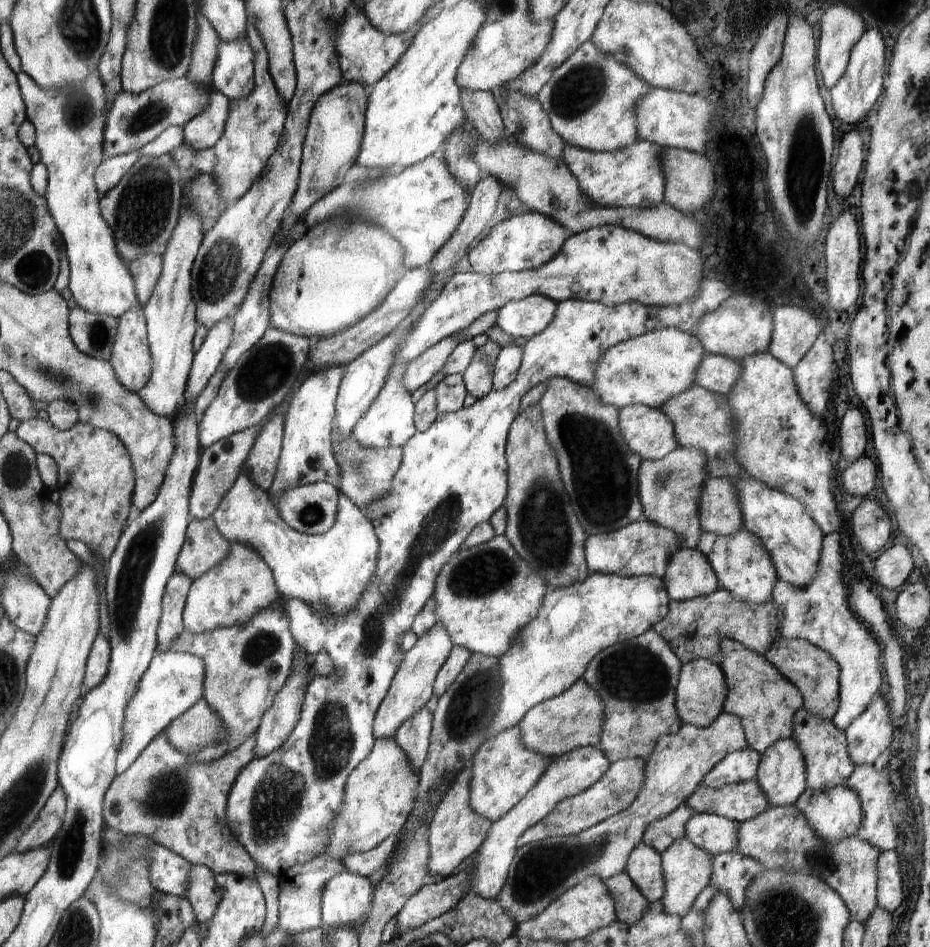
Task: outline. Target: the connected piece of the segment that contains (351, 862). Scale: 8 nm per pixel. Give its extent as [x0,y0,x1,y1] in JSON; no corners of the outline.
[342,836,398,876]

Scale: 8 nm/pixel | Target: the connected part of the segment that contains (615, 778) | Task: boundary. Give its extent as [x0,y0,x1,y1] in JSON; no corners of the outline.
[520,758,646,846]

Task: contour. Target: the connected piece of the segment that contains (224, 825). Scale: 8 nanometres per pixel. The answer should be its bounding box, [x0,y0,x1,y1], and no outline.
[105,731,257,880]

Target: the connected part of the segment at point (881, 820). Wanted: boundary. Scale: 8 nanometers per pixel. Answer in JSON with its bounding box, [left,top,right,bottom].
[846,765,896,853]

